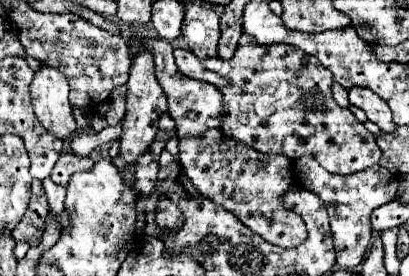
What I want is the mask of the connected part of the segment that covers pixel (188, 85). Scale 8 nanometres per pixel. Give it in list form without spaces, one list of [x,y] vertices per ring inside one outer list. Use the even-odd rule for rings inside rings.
[[[163,38],[133,40],[131,42],[131,54],[137,56],[141,52],[151,52],[153,58],[155,58],[153,60],[155,62],[155,76],[157,76],[157,82],[161,84],[163,92],[167,94],[169,114],[177,124],[177,136],[179,138],[205,134],[207,130],[221,126],[223,110],[221,110],[221,92],[219,92],[219,88],[215,88],[213,84],[207,84],[207,82],[193,82],[191,78],[185,78],[177,70],[177,64],[173,60],[173,46]]]

